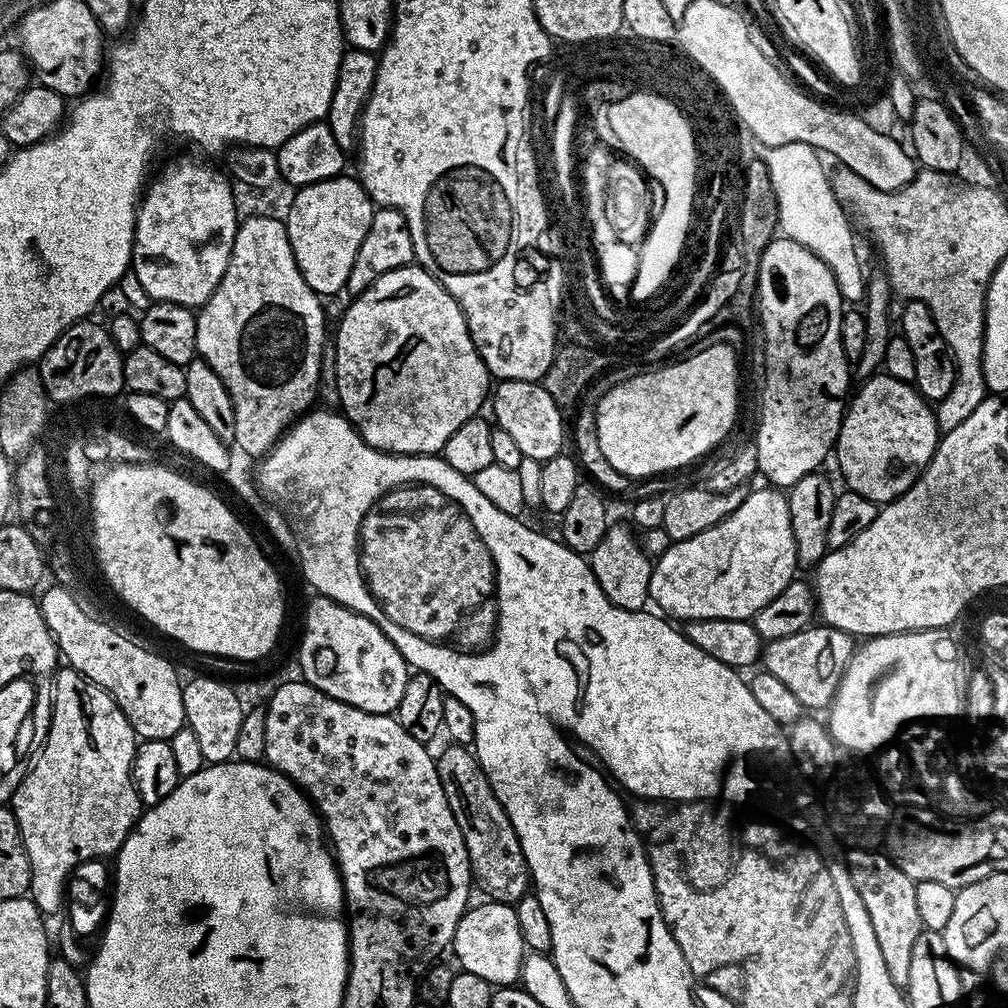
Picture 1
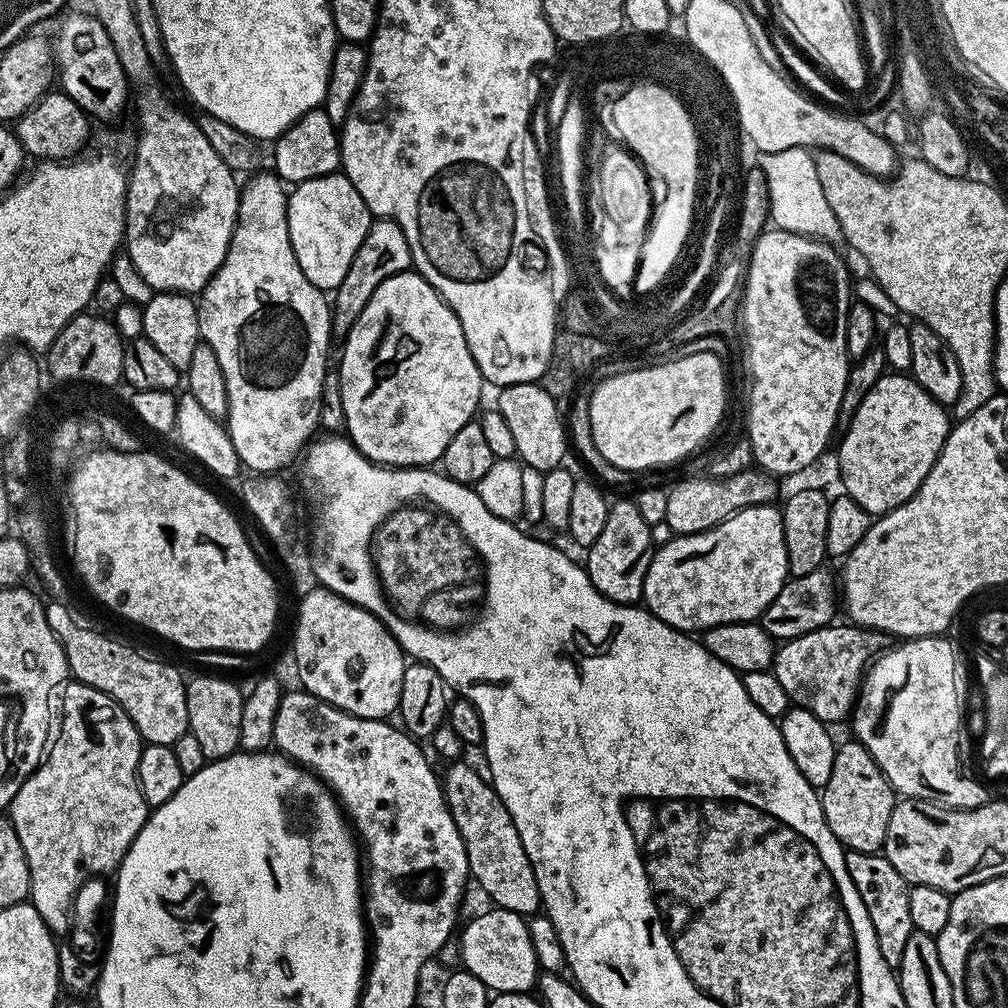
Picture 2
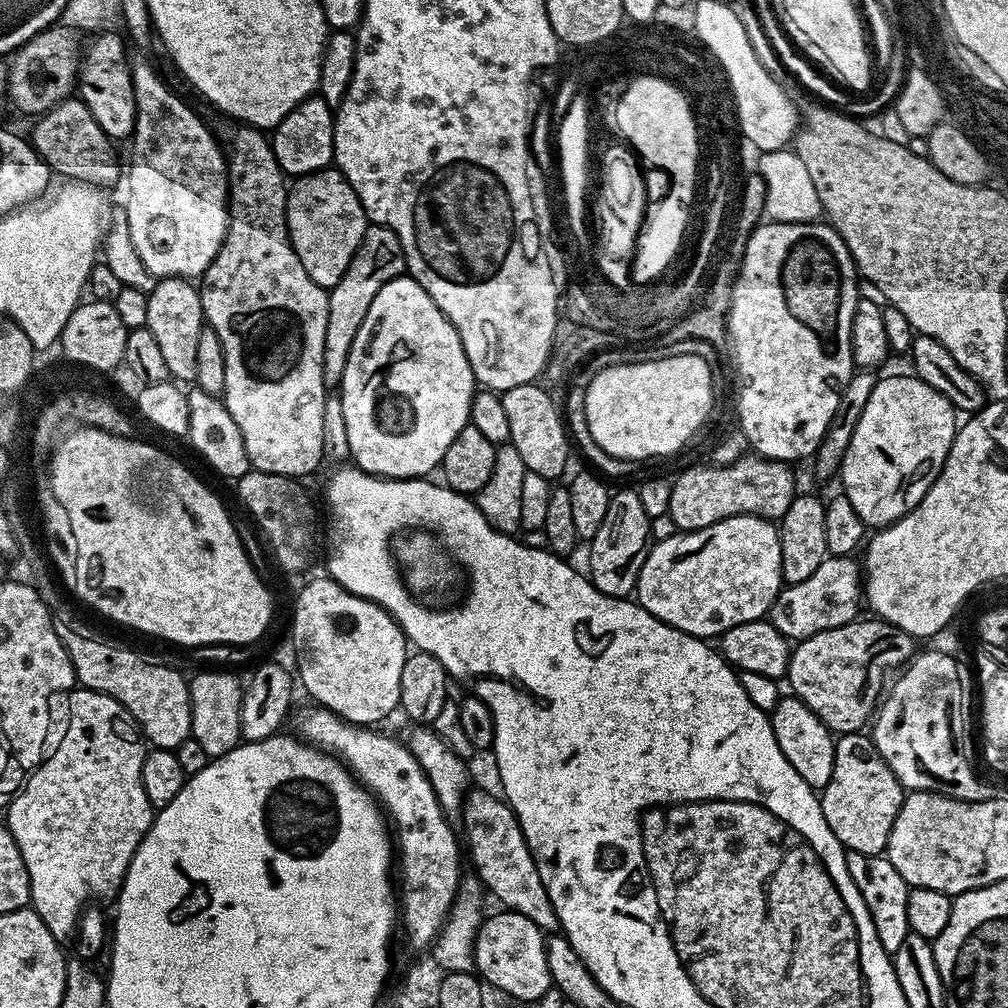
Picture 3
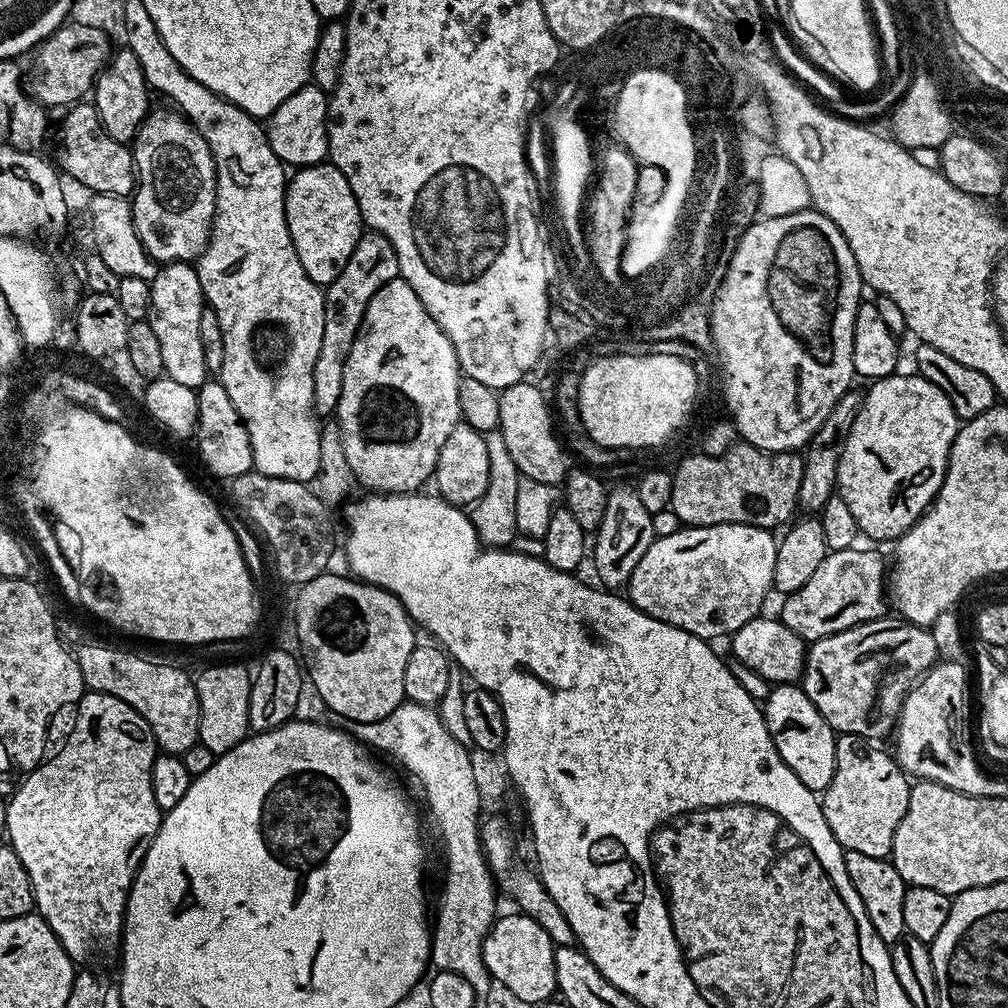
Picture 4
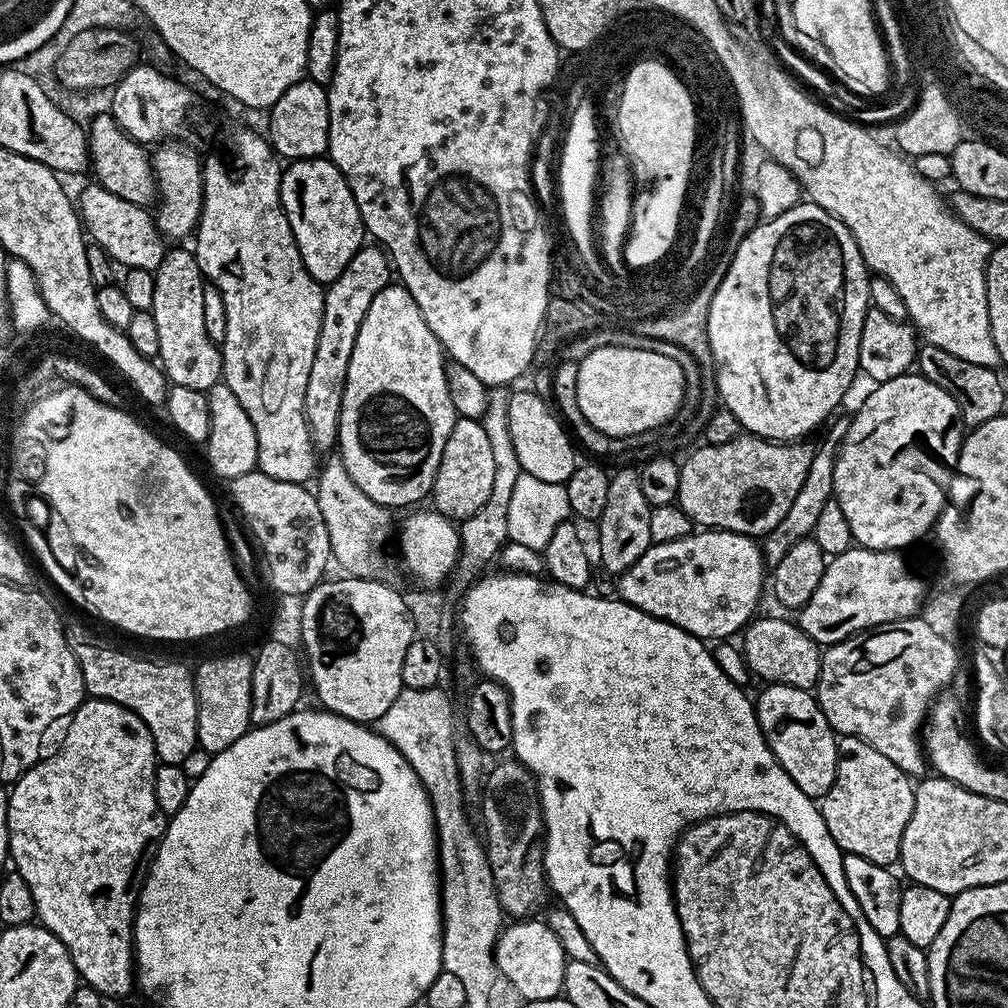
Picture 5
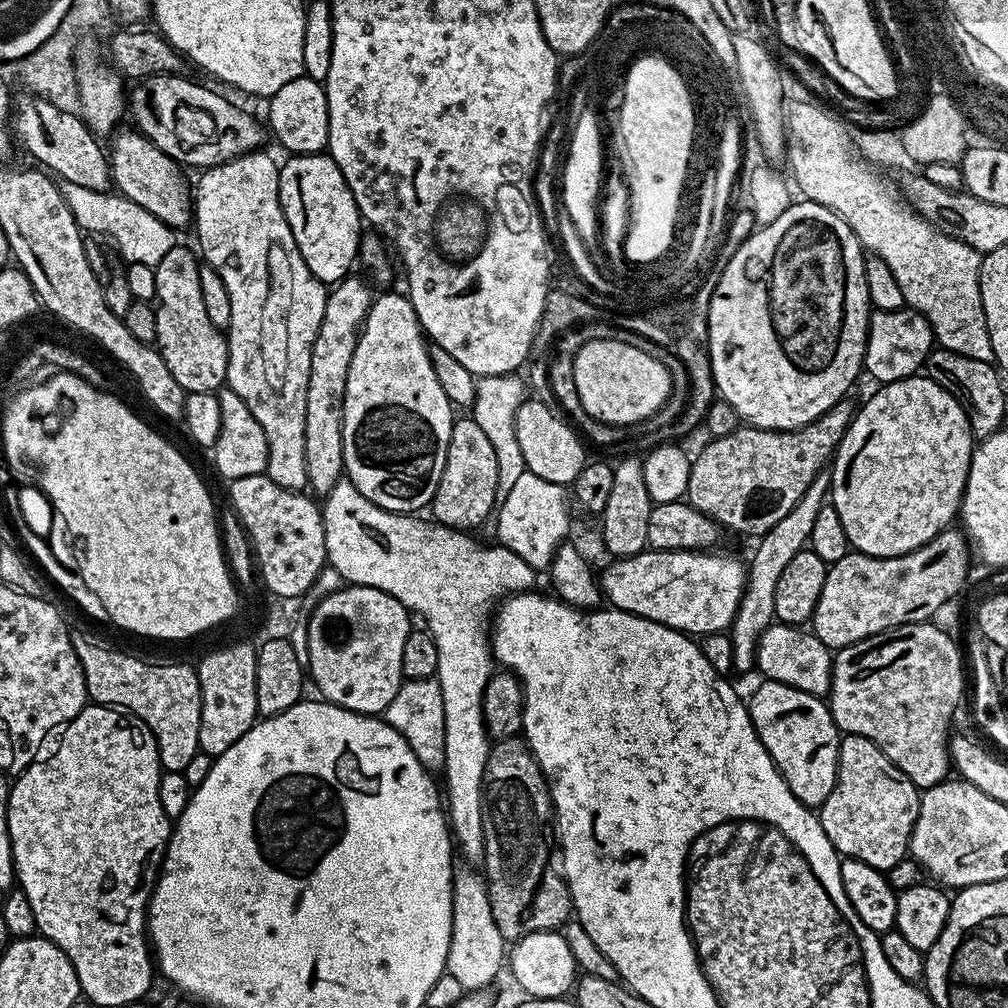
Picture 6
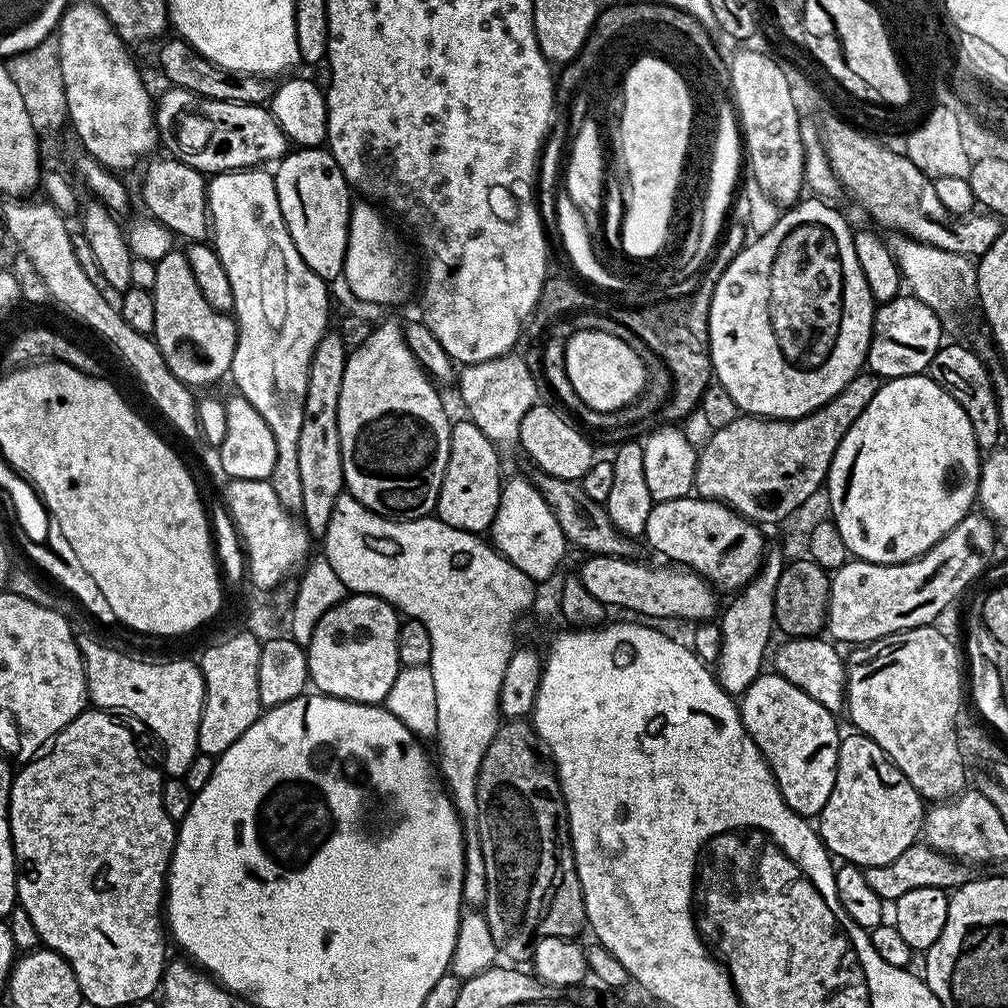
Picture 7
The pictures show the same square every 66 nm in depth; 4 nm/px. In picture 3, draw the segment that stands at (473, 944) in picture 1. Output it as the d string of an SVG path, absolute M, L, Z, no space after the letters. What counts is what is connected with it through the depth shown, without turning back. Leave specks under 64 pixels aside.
M499 910L487 917L477 931L476 943L473 946L473 958L475 960L475 971L485 985L497 988L516 1000L540 1000L547 994L548 988L553 987L552 974L547 968L547 950L545 933L541 932L530 918L522 918L522 914Z

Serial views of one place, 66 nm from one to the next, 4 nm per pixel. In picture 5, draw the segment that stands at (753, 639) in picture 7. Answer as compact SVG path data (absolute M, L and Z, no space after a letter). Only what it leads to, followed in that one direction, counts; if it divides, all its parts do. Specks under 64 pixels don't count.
M833 419L827 425L827 428L829 427L828 434L824 441L815 447L816 454L810 462L806 482L802 482L802 486L794 498L794 503L790 505L790 510L786 510L786 518L782 518L782 522L778 522L778 526L774 526L774 530L770 530L767 536L763 537L762 551L765 565L774 566L778 562L782 562L786 550L790 550L790 546L794 546L794 542L809 539L814 530L814 522L818 522L818 517L822 515L822 509L826 507L826 502L830 502L834 498L832 494L834 490L834 466L840 456L840 447L844 445L849 426L847 419L835 420Z

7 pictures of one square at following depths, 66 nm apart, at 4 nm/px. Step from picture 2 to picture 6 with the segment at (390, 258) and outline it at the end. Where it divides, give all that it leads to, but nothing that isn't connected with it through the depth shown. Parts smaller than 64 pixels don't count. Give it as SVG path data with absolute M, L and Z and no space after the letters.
M356 275L345 276L328 292L328 301L322 310L322 326L318 326L318 334L310 350L310 382L306 386L306 474L308 488L320 498L328 496L334 485L345 475L342 422L344 421L346 378L350 374L350 361L354 359L354 350L360 337L361 327L368 317L368 311L374 299L373 285L363 275L362 277Z

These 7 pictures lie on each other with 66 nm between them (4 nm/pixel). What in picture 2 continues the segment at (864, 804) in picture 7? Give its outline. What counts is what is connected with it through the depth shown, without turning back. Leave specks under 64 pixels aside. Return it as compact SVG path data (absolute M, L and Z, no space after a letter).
M849 738L837 747L830 782L826 782L820 792L820 805L824 811L824 821L830 826L836 841L844 845L847 851L879 853L883 849L886 826L890 826L890 814L897 799L892 783L884 777L884 771L878 762L874 762L864 744Z

